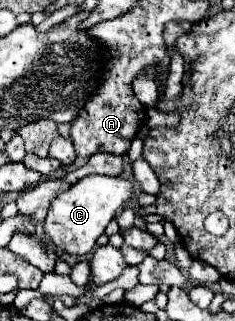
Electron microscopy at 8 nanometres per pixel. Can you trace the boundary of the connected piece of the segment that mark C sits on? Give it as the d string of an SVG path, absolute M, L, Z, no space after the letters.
M86 176L52 200L50 212L44 220L44 232L46 232L44 242L54 244L66 254L84 256L94 248L96 238L104 234L106 224L112 218L116 218L132 198L134 198L134 184L130 180L110 176Z

